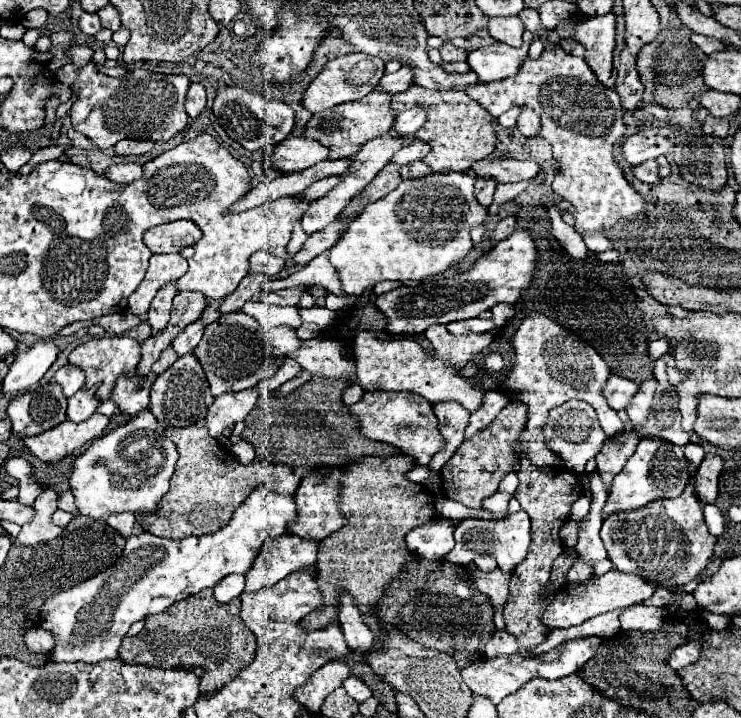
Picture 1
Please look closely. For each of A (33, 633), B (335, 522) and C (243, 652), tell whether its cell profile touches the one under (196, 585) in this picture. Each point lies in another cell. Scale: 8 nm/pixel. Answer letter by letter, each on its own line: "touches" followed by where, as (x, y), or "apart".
A: touches (51, 634)
B: touches (294, 518)
C: touches (178, 601)

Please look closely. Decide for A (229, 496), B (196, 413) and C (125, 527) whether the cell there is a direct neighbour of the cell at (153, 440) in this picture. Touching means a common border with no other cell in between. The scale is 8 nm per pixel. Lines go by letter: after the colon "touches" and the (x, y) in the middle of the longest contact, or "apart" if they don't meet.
A: touches (171, 475)
B: touches (153, 415)
C: touches (122, 511)

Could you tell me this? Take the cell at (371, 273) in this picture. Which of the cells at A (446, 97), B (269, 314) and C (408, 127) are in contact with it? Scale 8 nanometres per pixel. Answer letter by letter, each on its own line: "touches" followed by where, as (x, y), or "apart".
A: touches (451, 171)
B: apart
C: apart

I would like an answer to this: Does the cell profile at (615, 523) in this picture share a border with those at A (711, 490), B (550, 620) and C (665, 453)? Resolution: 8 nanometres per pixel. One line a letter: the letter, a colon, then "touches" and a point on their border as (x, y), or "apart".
A: touches (695, 493)
B: touches (628, 572)
C: touches (652, 502)

